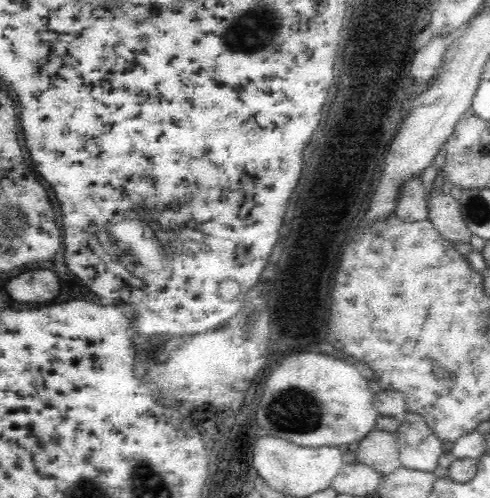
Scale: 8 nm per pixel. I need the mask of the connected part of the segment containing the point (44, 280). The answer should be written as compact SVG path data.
M34 268L10 278L6 288L16 302L48 302L60 294L60 280L50 268Z

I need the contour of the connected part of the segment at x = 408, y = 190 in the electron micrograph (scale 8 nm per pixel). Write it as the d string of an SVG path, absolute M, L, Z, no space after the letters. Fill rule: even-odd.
M412 178L400 190L400 198L394 208L395 215L404 222L416 222L428 218L427 197L421 178Z

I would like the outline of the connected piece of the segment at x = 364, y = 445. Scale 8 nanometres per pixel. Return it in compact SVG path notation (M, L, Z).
M375 428L359 442L355 455L355 461L370 466L381 476L392 474L401 468L396 433Z

